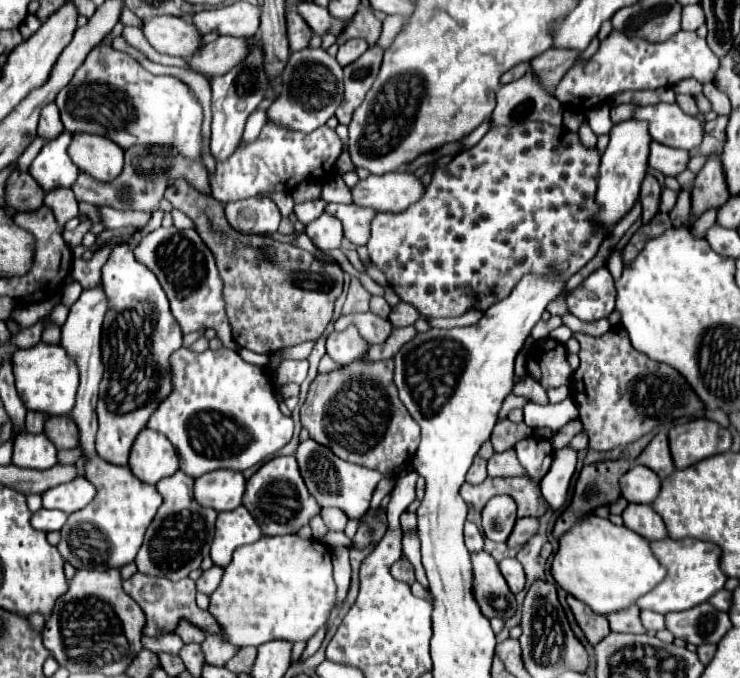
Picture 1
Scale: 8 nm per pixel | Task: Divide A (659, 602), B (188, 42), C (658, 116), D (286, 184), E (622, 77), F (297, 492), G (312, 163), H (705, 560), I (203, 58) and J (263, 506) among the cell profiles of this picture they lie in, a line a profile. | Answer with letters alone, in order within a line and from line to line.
A H
B
C
D G
E
F J
I

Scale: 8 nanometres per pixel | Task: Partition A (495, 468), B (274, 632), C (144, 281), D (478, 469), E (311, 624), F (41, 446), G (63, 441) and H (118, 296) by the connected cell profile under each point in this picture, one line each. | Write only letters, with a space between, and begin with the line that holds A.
A
B E
C H
D
F
G

